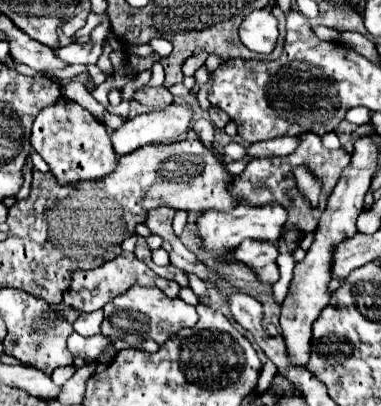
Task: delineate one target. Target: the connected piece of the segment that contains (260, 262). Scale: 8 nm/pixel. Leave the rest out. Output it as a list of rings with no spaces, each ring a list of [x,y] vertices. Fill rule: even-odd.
[[[244,240],[232,254],[224,256],[224,262],[242,262],[244,266],[252,268],[258,282],[274,284],[278,280],[278,248],[274,242],[258,242],[258,240]]]

